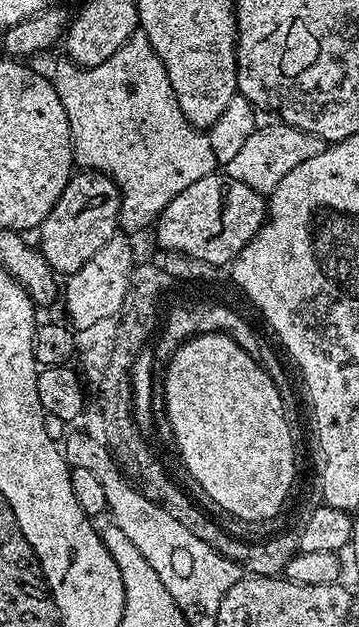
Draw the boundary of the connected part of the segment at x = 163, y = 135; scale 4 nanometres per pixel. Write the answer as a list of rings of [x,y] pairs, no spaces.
[[[135,31],[124,43],[124,47],[120,47],[120,51],[112,55],[112,59],[91,69],[84,69],[69,59],[62,59],[54,73],[52,72],[52,80],[56,95],[60,95],[60,103],[64,105],[64,115],[68,117],[70,124],[74,162],[83,170],[106,176],[117,186],[118,224],[124,233],[135,235],[134,233],[149,224],[151,226],[157,215],[180,191],[215,172],[218,164],[210,156],[209,136],[184,119],[176,103],[168,71],[156,55],[152,43],[148,43],[145,33]]]

